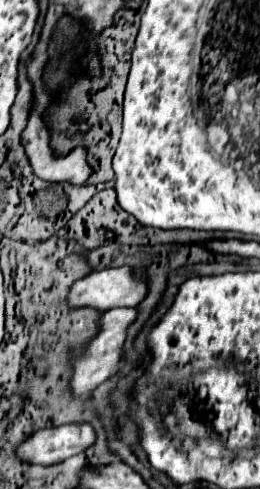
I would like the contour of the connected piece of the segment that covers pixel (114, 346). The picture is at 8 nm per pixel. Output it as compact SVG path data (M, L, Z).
M112 308L108 312L104 312L102 316L102 326L100 326L100 334L92 340L86 356L82 360L76 362L74 366L74 376L72 376L72 392L76 396L88 394L92 392L96 386L100 386L102 382L106 382L108 378L116 376L122 366L124 366L124 342L126 342L126 332L130 328L130 324L138 318L138 310L136 308Z

